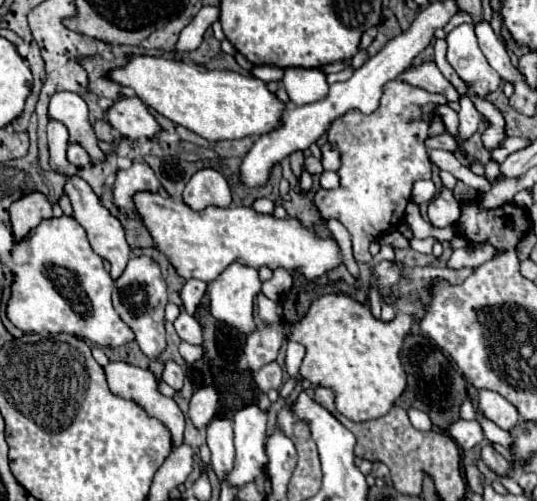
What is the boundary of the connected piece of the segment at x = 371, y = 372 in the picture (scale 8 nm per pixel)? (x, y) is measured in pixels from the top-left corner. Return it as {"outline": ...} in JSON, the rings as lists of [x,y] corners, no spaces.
{"outline":[[[439,265],[411,267],[393,285],[395,319],[385,323],[375,319],[369,303],[357,301],[349,295],[321,295],[311,301],[305,319],[291,325],[287,337],[301,343],[307,353],[301,365],[301,377],[313,385],[331,387],[337,393],[337,411],[351,421],[377,419],[391,411],[395,399],[405,391],[407,375],[399,361],[403,337],[411,331],[431,303],[431,287],[435,281],[449,281],[451,285],[463,283],[471,269],[449,269]]]}

